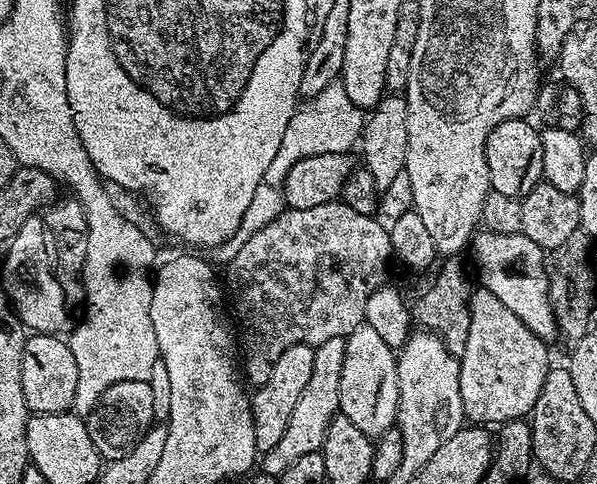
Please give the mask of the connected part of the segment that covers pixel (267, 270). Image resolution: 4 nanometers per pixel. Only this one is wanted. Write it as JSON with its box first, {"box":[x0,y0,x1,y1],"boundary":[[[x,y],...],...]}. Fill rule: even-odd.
{"box":[227,200,393,388],"boundary":[[[340,200],[319,204],[319,208],[303,208],[302,210],[286,208],[277,219],[271,220],[266,227],[255,232],[253,241],[249,241],[249,245],[229,261],[227,265],[227,271],[229,271],[227,298],[231,303],[232,313],[235,315],[236,329],[239,331],[239,354],[242,359],[245,357],[243,374],[250,387],[256,388],[267,384],[267,376],[271,376],[271,368],[275,364],[275,360],[279,360],[279,356],[283,356],[283,352],[287,352],[287,348],[295,348],[295,344],[307,344],[316,348],[327,340],[347,339],[354,329],[364,323],[367,300],[371,296],[371,292],[386,285],[388,278],[385,277],[389,274],[389,262],[391,263],[393,258],[393,245],[389,239],[389,231],[384,225],[381,227],[380,224],[382,225],[374,215],[355,212],[355,208],[351,208],[346,202]]]}

